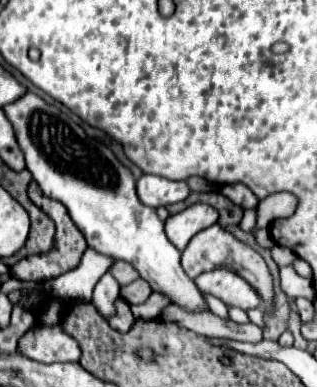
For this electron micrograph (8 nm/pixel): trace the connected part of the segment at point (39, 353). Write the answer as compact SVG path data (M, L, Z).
M43 297L41 303L35 307L37 325L33 325L23 335L23 339L19 341L19 351L39 363L57 363L57 361L77 363L81 357L81 349L77 345L77 341L63 331L61 323L45 325L41 321L41 313L45 311L49 301L51 301L51 297Z

